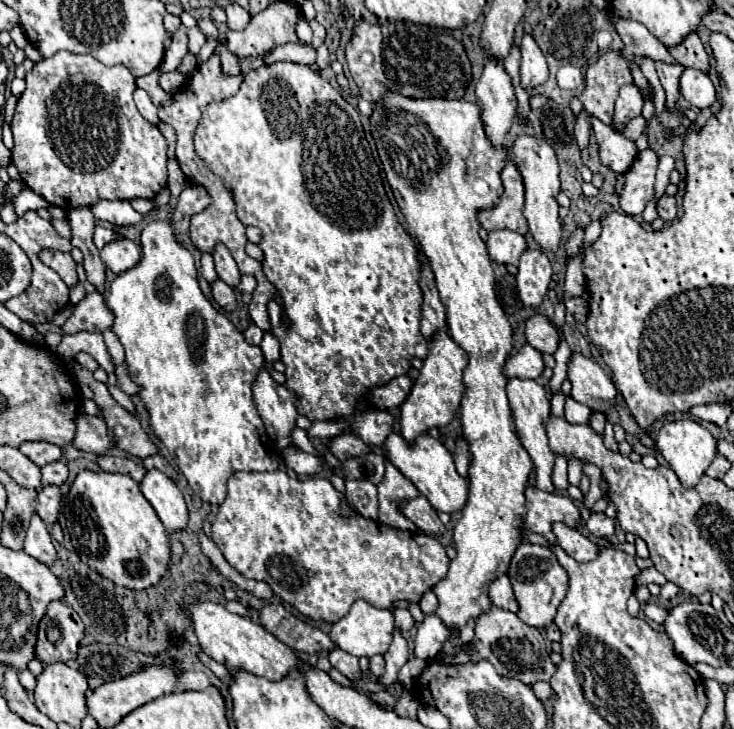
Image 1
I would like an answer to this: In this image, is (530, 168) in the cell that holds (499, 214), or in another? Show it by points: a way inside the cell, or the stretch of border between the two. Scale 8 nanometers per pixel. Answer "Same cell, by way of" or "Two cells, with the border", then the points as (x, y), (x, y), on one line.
Two cells, with the border (510, 157), (513, 158), (523, 177), (525, 187), (523, 214), (528, 220), (529, 232)

